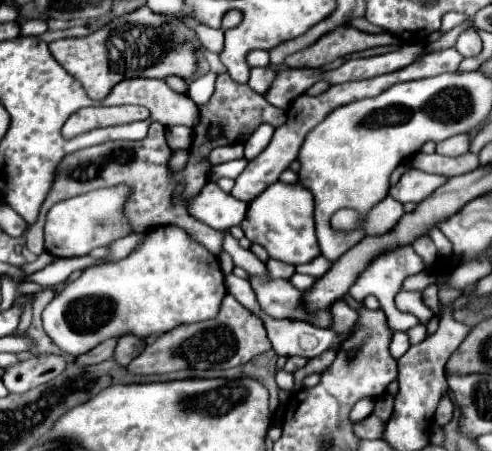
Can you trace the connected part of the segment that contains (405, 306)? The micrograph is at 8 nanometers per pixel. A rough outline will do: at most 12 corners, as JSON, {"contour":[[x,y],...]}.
{"contour":[[401,290],[395,304],[401,312],[417,316],[421,324],[433,312],[421,300],[421,292]]}

